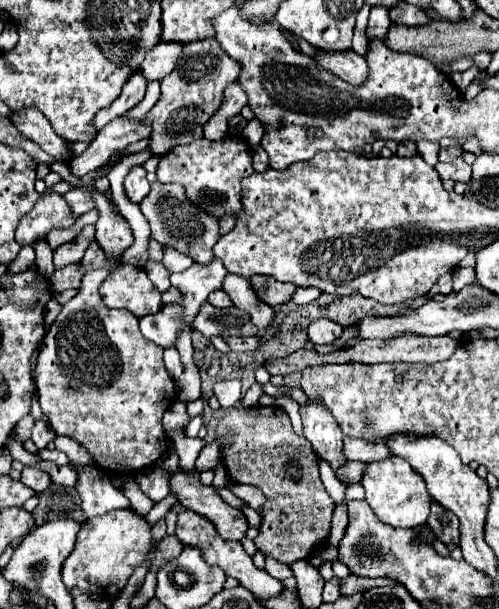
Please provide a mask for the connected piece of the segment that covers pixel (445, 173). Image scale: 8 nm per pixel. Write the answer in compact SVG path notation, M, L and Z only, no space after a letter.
M461 157L453 159L451 163L437 163L435 169L441 179L453 179L453 181L463 181L463 183L471 181L471 165L467 165Z

